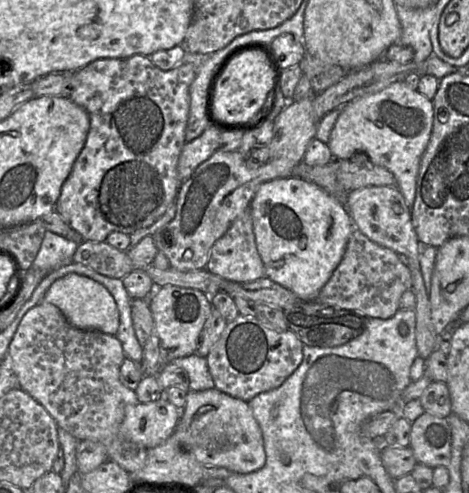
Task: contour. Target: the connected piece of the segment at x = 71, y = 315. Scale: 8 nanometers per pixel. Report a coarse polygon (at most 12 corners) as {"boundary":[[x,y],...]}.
{"boundary":[[57,279],[42,302],[82,330],[115,335],[119,312],[99,282]]}

